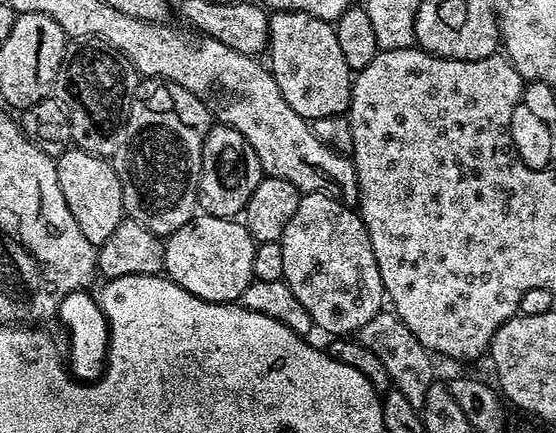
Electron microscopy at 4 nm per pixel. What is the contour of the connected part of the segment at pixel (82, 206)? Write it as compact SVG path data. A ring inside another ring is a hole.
M75 146L67 148L60 156L55 157L58 186L62 186L62 198L78 222L78 230L94 245L106 242L114 226L125 219L122 186L115 167L105 157L95 156Z

